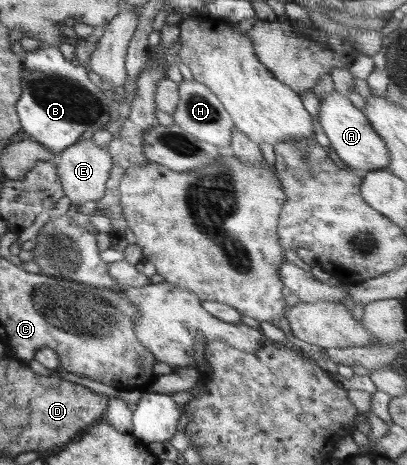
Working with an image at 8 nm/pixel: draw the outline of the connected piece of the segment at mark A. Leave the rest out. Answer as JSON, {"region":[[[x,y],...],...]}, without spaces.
{"region":[[[334,90],[320,101],[317,118],[323,128],[322,132],[330,140],[330,146],[335,150],[337,156],[351,169],[359,173],[367,173],[388,166],[390,158],[383,138],[371,126],[364,112],[357,109],[347,96],[343,96]]]}

